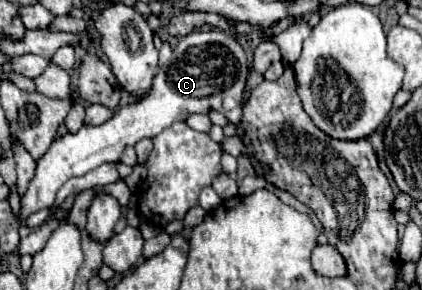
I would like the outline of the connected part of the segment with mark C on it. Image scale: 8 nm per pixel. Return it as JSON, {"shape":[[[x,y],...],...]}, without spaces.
{"shape":[[[193,31],[179,39],[173,49],[173,59],[169,65],[155,75],[153,87],[147,97],[137,103],[125,105],[109,121],[99,127],[83,125],[75,135],[67,133],[55,139],[49,151],[37,161],[35,177],[29,183],[27,193],[21,197],[19,217],[27,219],[39,209],[51,207],[57,189],[71,177],[89,173],[103,163],[117,163],[125,147],[135,145],[143,137],[155,137],[175,121],[185,121],[187,115],[209,111],[223,113],[233,125],[241,121],[243,89],[249,75],[247,55],[235,35],[225,31]]]}

